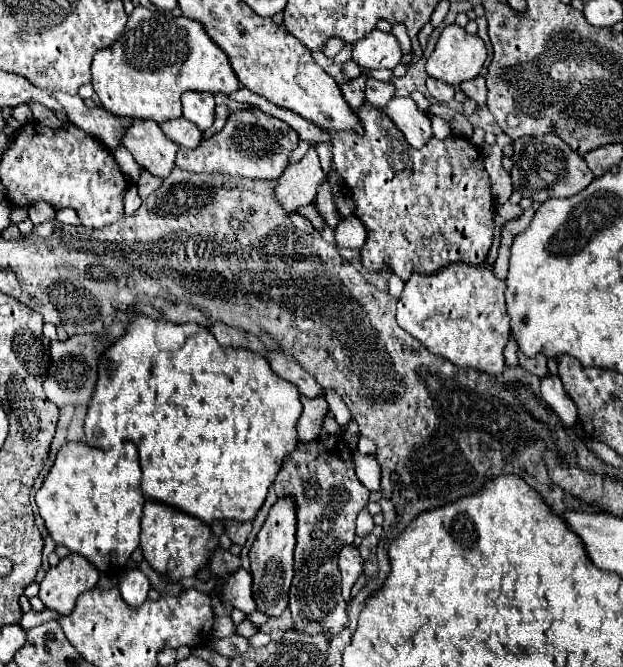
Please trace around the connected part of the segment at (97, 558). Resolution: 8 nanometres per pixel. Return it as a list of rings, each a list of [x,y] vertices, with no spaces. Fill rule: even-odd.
[[[67,441],[57,459],[45,477],[41,489],[35,493],[39,515],[45,521],[45,527],[57,545],[65,545],[71,553],[87,557],[101,573],[111,573],[121,569],[131,553],[139,545],[139,523],[143,515],[143,491],[141,491],[141,467],[137,447],[127,441],[115,449],[91,447],[85,441]]]

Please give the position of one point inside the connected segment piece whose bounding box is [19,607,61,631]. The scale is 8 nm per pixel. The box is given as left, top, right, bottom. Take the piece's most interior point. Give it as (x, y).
(33, 618)

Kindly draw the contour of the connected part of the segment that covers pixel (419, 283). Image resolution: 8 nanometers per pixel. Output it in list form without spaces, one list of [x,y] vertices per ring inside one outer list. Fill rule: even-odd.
[[[451,263],[431,275],[415,271],[397,301],[397,321],[431,353],[455,365],[475,367],[493,375],[503,371],[509,315],[505,305],[505,279],[495,275],[493,265]]]

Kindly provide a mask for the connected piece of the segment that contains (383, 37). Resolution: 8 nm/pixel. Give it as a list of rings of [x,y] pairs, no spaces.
[[[373,29],[369,35],[353,43],[353,61],[369,69],[393,69],[403,57],[401,45],[393,33]]]

